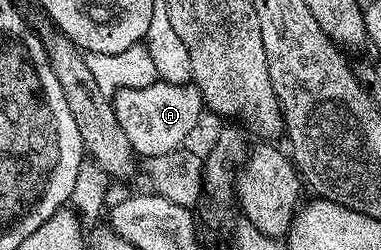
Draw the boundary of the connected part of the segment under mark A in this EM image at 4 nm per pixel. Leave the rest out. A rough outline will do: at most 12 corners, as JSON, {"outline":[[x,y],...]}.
{"outline":[[195,84],[114,94],[140,158],[176,152],[205,113]]}

